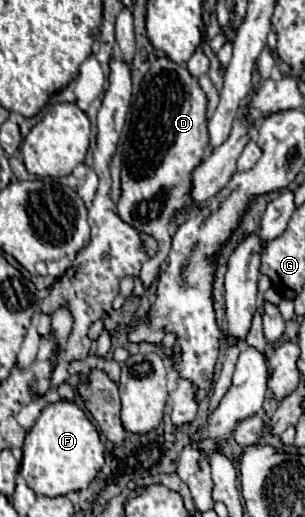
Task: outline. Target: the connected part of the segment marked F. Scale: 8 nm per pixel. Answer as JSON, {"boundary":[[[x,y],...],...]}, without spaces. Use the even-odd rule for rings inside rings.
{"boundary":[[[68,400],[48,404],[42,410],[36,424],[26,432],[22,452],[20,474],[26,484],[42,496],[64,496],[88,488],[104,464],[104,444],[100,442],[96,426],[88,420],[82,408]]]}

